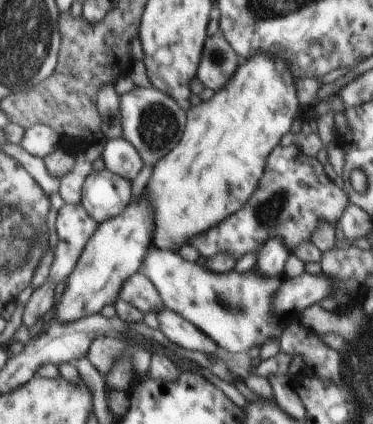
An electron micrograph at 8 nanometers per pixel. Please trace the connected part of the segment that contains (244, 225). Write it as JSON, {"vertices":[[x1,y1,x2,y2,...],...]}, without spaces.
{"vertices":[[279,144,268,157,261,181,257,191,253,193,253,197,243,204,241,211,235,213,229,221,222,221,221,225,213,227,209,233,205,233,203,237,196,236,197,241,191,241,189,245,197,248,200,256,210,258,216,252,224,251,233,255,234,260,238,261,246,253,254,252,261,245,271,238,281,238,285,245,293,253,293,249,303,241,310,240,312,231,318,224,319,220,330,221,335,227,338,219,341,217,345,208,350,204,347,194,343,189,339,188,334,181,327,178,322,164,316,157,304,154,296,145,283,146]]}

